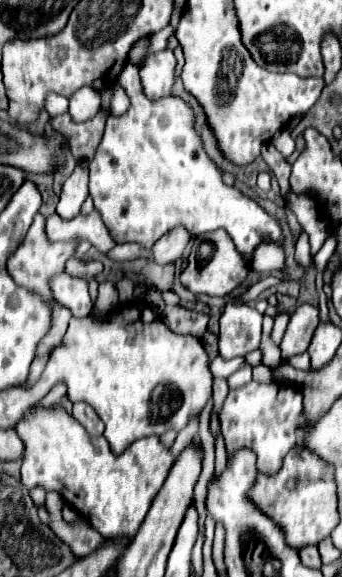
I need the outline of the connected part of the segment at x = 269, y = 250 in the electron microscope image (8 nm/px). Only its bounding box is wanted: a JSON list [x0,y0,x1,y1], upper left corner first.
[251,240,285,274]

